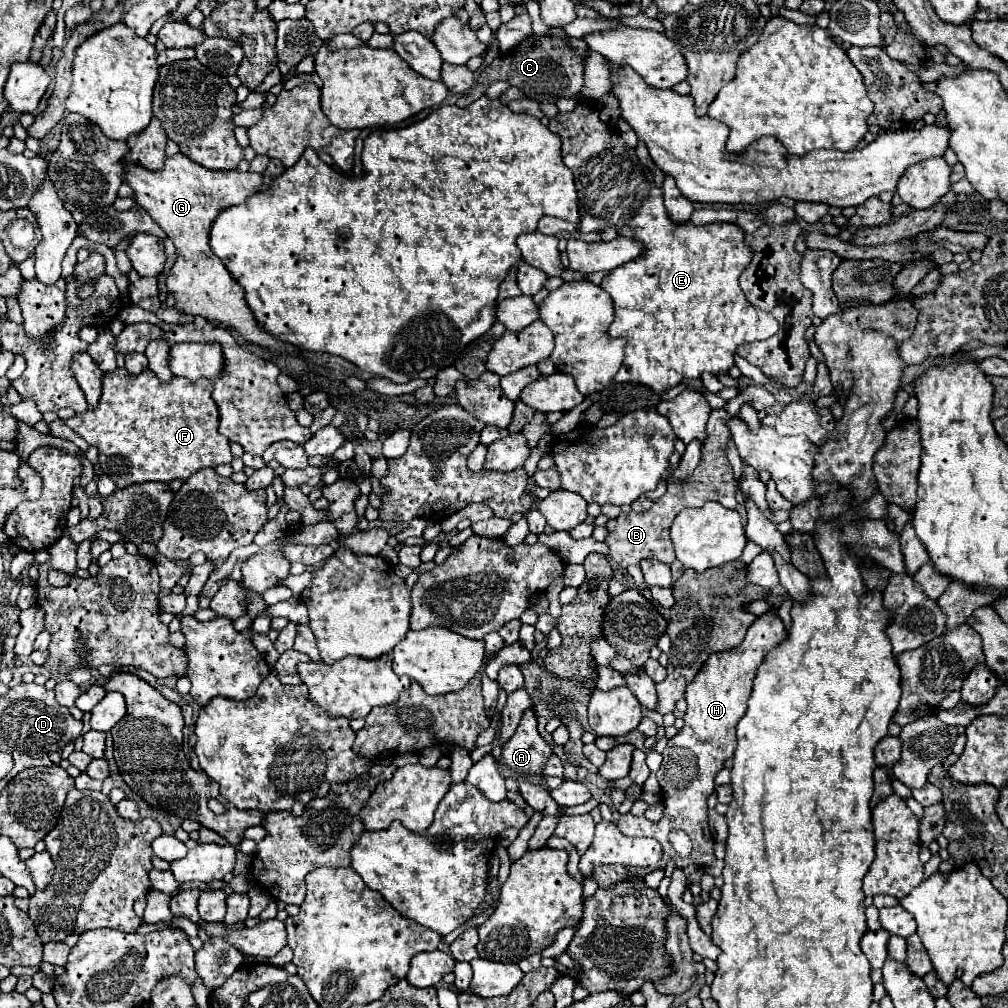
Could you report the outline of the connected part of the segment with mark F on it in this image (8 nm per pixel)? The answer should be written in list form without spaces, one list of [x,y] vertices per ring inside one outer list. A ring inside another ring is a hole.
[[[117,368],[113,374],[103,374],[101,384],[103,384],[103,392],[101,392],[101,400],[99,400],[97,408],[93,408],[93,410],[89,410],[89,412],[85,412],[85,414],[75,416],[73,420],[69,420],[69,422],[73,422],[73,424],[69,424],[69,426],[73,428],[73,432],[77,432],[81,438],[85,438],[87,444],[91,444],[91,446],[95,446],[95,448],[99,450],[99,466],[101,466],[103,474],[109,476],[109,478],[117,484],[117,488],[127,488],[127,486],[131,486],[131,484],[151,482],[151,480],[153,480],[153,482],[187,480],[193,472],[197,472],[197,470],[201,470],[201,468],[215,468],[215,466],[219,466],[219,464],[229,464],[229,462],[231,462],[233,454],[231,454],[231,450],[229,450],[229,440],[219,434],[219,408],[215,406],[215,400],[213,400],[213,396],[211,396],[211,394],[213,394],[213,382],[211,382],[211,380],[205,380],[205,378],[203,378],[203,380],[197,380],[197,382],[189,382],[187,378],[173,378],[171,382],[165,382],[165,384],[163,384],[163,382],[157,380],[157,376],[155,376],[151,370],[143,370],[141,374],[131,376],[131,374],[127,374],[125,368]]]

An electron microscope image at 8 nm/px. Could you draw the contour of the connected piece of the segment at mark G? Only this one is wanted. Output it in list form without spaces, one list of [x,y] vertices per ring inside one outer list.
[[[183,154],[167,158],[165,168],[159,172],[149,172],[145,168],[129,164],[125,176],[129,186],[135,190],[135,202],[151,214],[151,218],[165,230],[165,234],[177,248],[177,262],[167,278],[167,290],[177,298],[177,306],[187,314],[203,316],[209,322],[219,322],[221,326],[235,330],[251,344],[279,350],[289,356],[299,356],[297,348],[289,346],[281,338],[275,338],[255,322],[255,316],[249,312],[249,306],[245,302],[243,288],[235,282],[223,262],[215,258],[209,246],[209,230],[215,218],[225,208],[243,204],[253,194],[257,194],[259,186],[263,184],[263,176],[239,170],[213,172],[191,162]]]

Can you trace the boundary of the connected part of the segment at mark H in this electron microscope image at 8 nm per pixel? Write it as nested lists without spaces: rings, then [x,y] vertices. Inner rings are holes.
[[[775,614],[759,616],[747,630],[745,640],[731,650],[711,654],[703,664],[699,674],[689,682],[685,690],[687,714],[685,726],[669,740],[663,750],[663,762],[657,770],[657,778],[661,784],[661,798],[665,804],[665,814],[659,822],[649,822],[647,818],[637,818],[633,814],[623,814],[617,822],[619,830],[627,836],[653,836],[665,846],[665,858],[661,858],[661,868],[667,860],[675,862],[675,868],[685,868],[689,864],[707,866],[715,860],[713,838],[707,824],[707,798],[715,790],[715,776],[723,768],[723,762],[733,756],[737,746],[735,726],[747,712],[747,700],[753,690],[753,680],[759,666],[765,662],[765,656],[785,640],[785,628],[781,618]],[[681,828],[693,840],[693,852],[689,858],[679,858],[671,848],[667,836],[669,830]]]

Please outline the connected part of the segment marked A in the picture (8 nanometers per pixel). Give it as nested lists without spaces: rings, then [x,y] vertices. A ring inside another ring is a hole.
[[[527,708],[521,716],[521,722],[515,730],[515,734],[501,746],[501,756],[497,760],[499,766],[499,774],[503,780],[513,778],[515,782],[527,782],[527,784],[535,784],[535,786],[543,786],[545,790],[549,790],[549,786],[545,784],[545,764],[551,758],[553,750],[551,746],[543,740],[543,736],[537,732],[537,716],[533,708]]]

